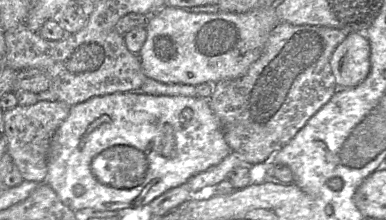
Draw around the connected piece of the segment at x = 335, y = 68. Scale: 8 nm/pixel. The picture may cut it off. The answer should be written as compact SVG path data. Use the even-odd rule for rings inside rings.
M350 33L336 47L330 67L338 88L353 88L370 72L370 43L364 33Z

